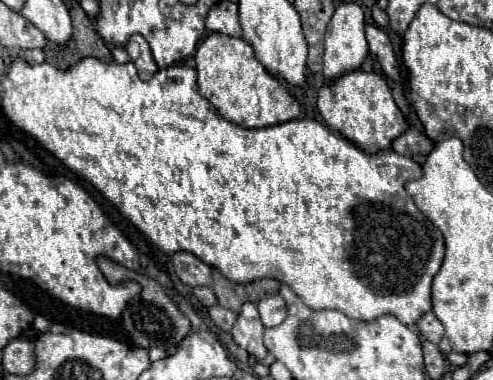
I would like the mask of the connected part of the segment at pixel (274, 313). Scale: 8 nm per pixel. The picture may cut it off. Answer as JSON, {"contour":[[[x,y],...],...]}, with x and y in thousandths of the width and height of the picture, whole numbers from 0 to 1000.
{"contour":[[[570,774],[538,779],[533,789],[525,789],[521,811],[525,811],[525,826],[529,826],[529,842],[533,842],[538,863],[566,858],[578,842],[578,832],[582,832],[578,789],[570,784]]]}

